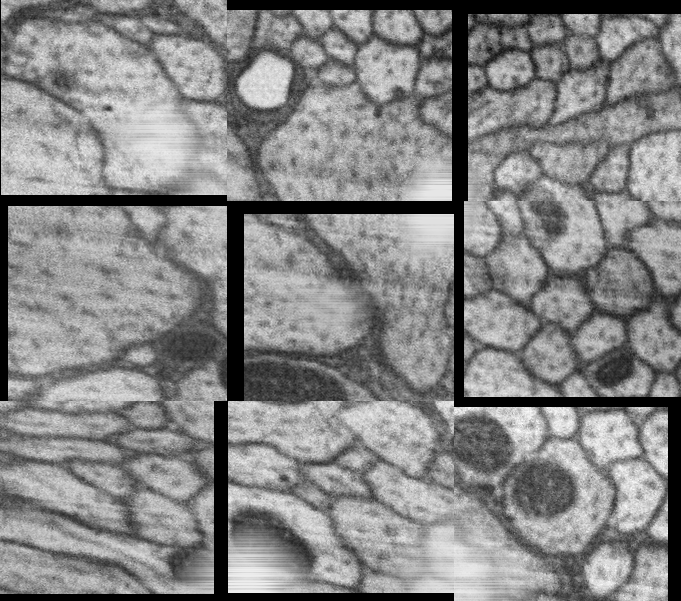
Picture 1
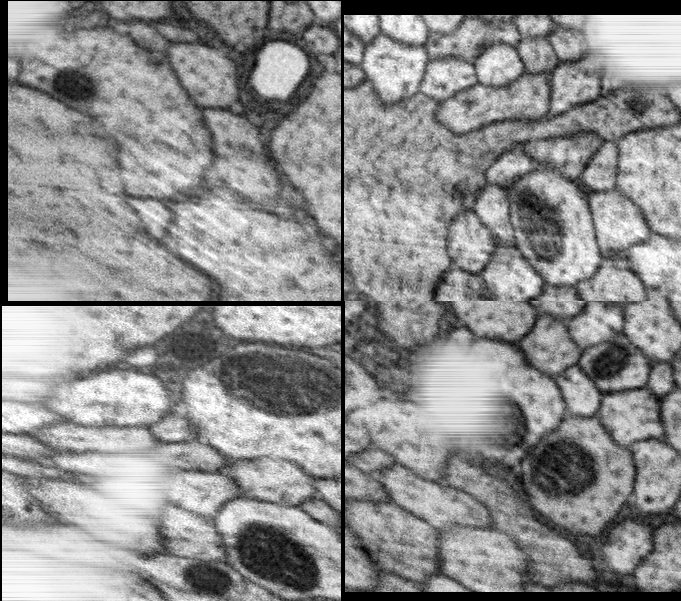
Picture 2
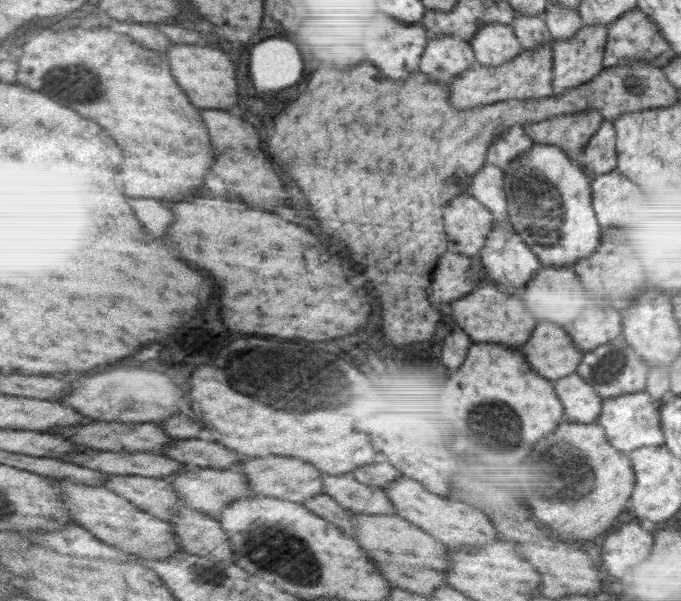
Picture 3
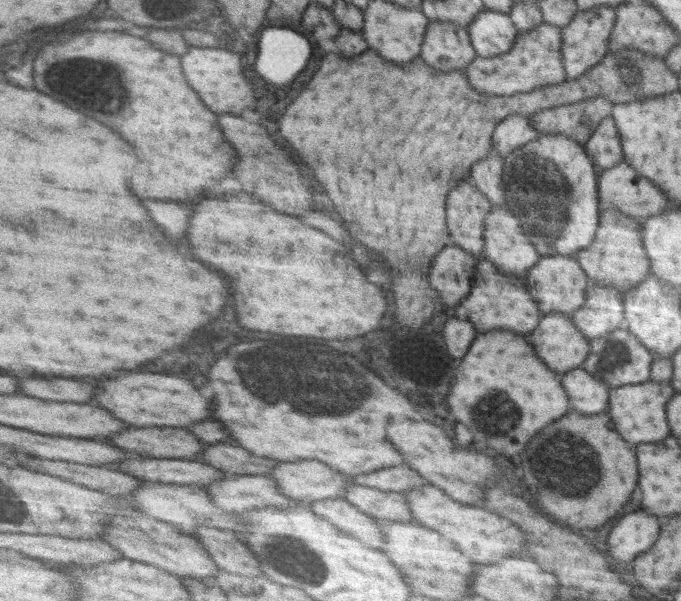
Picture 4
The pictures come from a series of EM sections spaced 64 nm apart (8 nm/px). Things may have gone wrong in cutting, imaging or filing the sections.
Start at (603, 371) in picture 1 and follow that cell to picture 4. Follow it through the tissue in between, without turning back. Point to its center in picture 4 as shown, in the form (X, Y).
(619, 358)

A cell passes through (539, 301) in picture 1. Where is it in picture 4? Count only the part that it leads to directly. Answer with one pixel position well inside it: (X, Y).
(559, 282)

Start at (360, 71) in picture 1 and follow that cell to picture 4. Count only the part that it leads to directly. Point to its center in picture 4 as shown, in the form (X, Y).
(398, 32)

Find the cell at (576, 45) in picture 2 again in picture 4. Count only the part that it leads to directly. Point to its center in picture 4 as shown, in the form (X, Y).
(558, 9)

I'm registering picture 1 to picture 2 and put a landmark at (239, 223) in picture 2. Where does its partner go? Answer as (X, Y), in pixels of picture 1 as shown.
(248, 236)

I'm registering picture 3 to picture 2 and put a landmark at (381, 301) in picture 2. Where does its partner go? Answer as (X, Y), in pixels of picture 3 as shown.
(377, 310)

